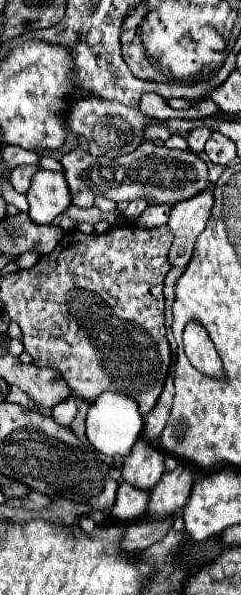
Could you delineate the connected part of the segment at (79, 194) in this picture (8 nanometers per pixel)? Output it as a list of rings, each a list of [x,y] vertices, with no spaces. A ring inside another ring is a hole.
[[[144,141],[134,153],[122,155],[116,159],[108,157],[90,157],[84,149],[68,151],[60,163],[64,165],[64,175],[70,185],[72,203],[78,207],[92,207],[96,195],[110,197],[112,201],[132,201],[132,199],[148,199],[150,205],[154,201],[166,201],[170,205],[178,201],[186,201],[196,193],[204,191],[208,181],[208,169],[202,159],[198,159],[192,151],[178,151],[158,147],[152,141]]]

